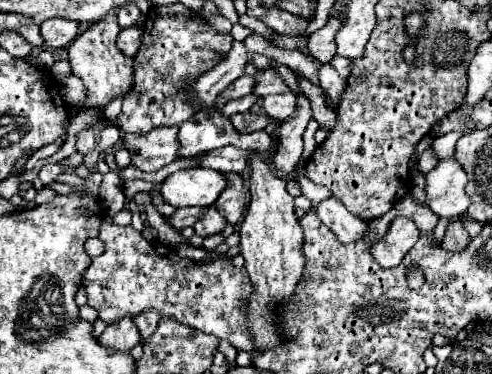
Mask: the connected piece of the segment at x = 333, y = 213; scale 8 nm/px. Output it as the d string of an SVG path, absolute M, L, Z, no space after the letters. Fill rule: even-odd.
M328 198L316 208L320 220L334 232L334 236L344 242L358 242L368 232L368 222L352 216L342 202L336 202L336 198Z

